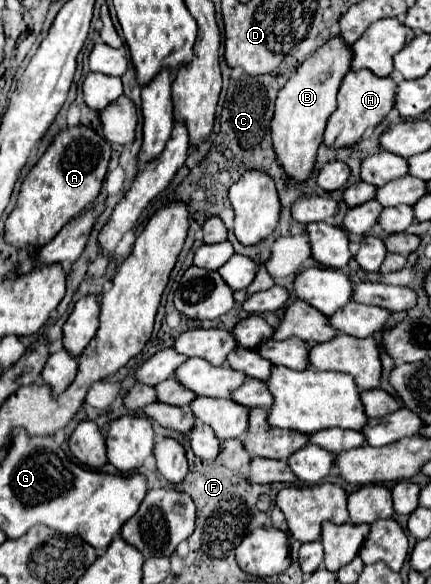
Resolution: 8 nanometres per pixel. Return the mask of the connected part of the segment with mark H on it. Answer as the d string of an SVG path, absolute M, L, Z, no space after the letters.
M351 70L341 82L341 88L337 94L337 110L327 120L323 144L327 148L355 146L367 128L375 128L391 112L393 100L395 100L395 86L397 84L389 76L379 78L379 76L371 74L369 70L357 70L357 72Z

